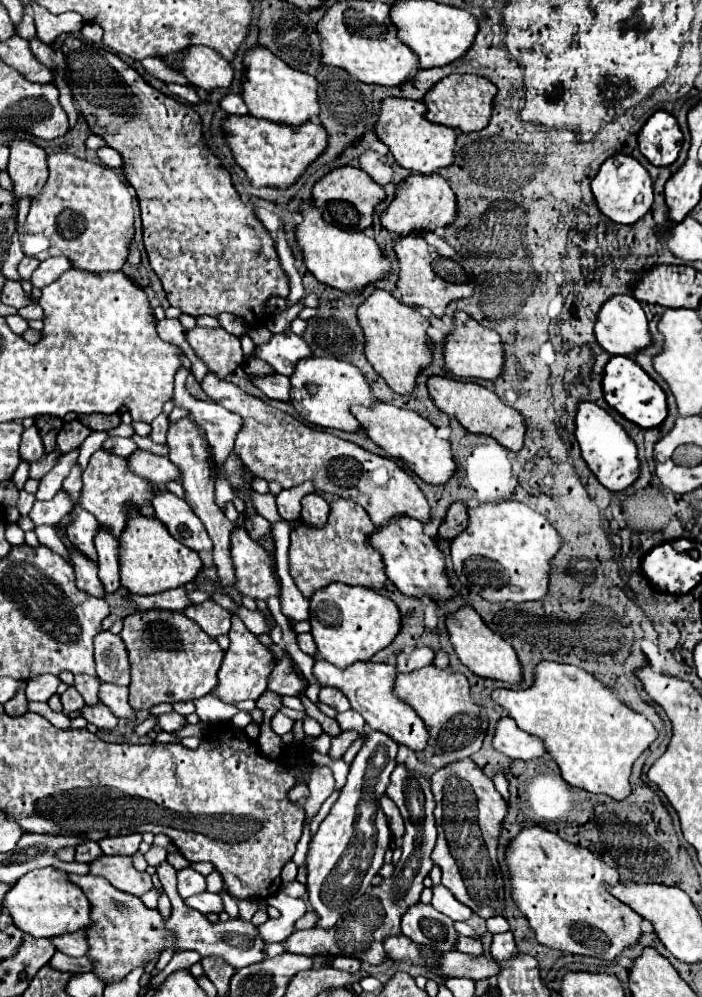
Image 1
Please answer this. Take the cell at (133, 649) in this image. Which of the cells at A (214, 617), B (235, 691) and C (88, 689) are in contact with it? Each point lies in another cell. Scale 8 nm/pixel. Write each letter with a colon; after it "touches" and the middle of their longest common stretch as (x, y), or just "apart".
A: touches (198, 624)
B: touches (217, 672)
C: apart

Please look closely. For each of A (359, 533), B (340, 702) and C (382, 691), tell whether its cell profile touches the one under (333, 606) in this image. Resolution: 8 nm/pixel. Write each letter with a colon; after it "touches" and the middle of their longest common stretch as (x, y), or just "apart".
A: touches (347, 584)
B: apart
C: touches (342, 668)

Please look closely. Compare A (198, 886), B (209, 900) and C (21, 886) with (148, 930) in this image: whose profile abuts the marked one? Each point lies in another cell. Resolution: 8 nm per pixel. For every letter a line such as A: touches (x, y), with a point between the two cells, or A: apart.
A: touches (176, 887)
B: touches (193, 908)
C: touches (85, 896)

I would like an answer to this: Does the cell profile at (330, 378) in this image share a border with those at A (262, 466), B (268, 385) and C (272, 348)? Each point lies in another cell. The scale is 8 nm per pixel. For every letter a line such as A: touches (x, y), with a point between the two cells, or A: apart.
A: touches (325, 428)
B: touches (290, 388)
C: touches (297, 361)

